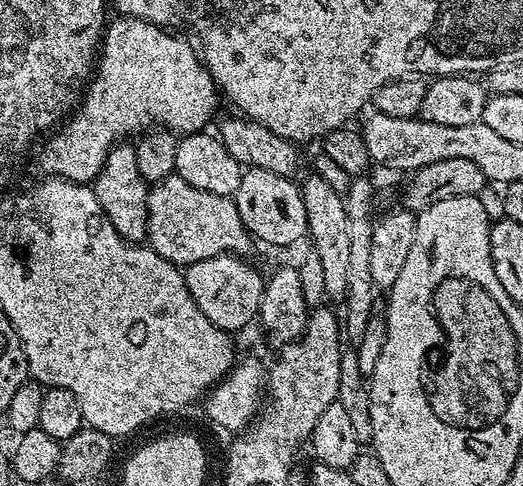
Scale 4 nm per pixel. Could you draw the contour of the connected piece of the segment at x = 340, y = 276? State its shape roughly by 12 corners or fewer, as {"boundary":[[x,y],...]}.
{"boundary":[[301,179],[306,232],[326,298],[345,299],[351,239],[345,197]]}

